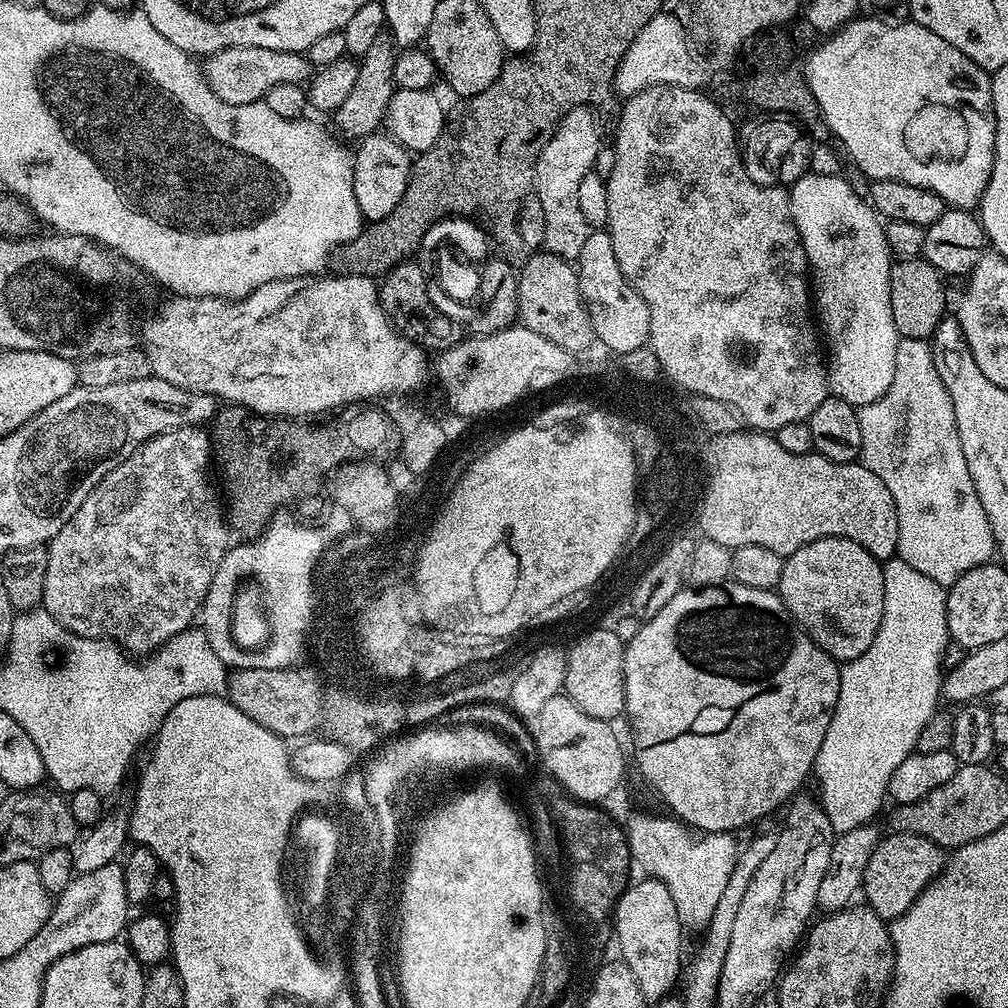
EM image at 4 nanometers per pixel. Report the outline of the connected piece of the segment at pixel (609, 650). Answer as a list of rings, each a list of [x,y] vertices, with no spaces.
[[[601,628],[596,635],[588,636],[572,654],[569,674],[564,679],[564,692],[590,718],[615,721],[615,716],[625,711],[624,699],[624,649],[625,641],[620,641],[619,631]]]

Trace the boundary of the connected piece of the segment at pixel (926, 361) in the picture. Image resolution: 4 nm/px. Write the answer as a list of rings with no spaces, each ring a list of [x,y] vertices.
[[[910,338],[901,339],[898,355],[894,358],[894,382],[890,382],[890,390],[878,398],[878,402],[870,402],[859,409],[860,425],[862,426],[862,450],[860,460],[867,468],[874,470],[882,482],[886,482],[886,490],[890,490],[890,498],[894,498],[894,506],[898,510],[898,546],[899,559],[910,562],[914,570],[926,574],[926,578],[934,578],[934,582],[950,586],[966,570],[974,570],[978,566],[989,563],[993,559],[996,539],[992,533],[992,523],[988,521],[986,510],[982,510],[982,502],[978,502],[978,490],[974,490],[974,478],[970,478],[970,470],[966,466],[966,454],[962,454],[962,442],[958,442],[958,430],[954,422],[954,406],[950,402],[950,394],[946,394],[946,386],[942,386],[942,378],[938,378],[938,370],[934,370],[932,349],[928,340]]]

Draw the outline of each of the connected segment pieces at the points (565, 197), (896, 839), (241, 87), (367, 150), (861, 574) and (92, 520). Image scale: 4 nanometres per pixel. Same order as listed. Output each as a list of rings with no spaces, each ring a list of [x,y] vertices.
[[[588,106],[567,112],[558,130],[554,130],[550,142],[546,142],[536,163],[536,193],[538,202],[542,202],[542,214],[544,215],[543,247],[569,262],[579,261],[582,245],[586,243],[590,231],[586,218],[582,218],[582,210],[578,206],[578,186],[582,178],[586,178],[586,174],[597,167],[596,155],[600,152],[600,132],[596,129],[596,120],[592,117],[592,112],[593,109]]]
[[[892,832],[885,835],[878,842],[878,846],[872,854],[870,860],[866,862],[864,871],[864,883],[862,885],[862,896],[865,896],[867,907],[873,908],[881,920],[891,922],[897,920],[905,910],[908,909],[922,894],[922,890],[928,885],[936,875],[944,871],[946,863],[945,849],[938,847],[930,838],[922,838],[918,834],[909,832]]]
[[[262,46],[227,48],[215,52],[203,61],[202,71],[210,90],[231,104],[258,104],[267,92],[282,82],[307,85],[314,75],[314,69],[307,55],[290,50],[266,50]]]
[[[373,134],[365,136],[354,148],[352,165],[354,166],[354,198],[358,198],[358,210],[365,221],[371,222],[386,218],[398,202],[402,202],[402,194],[406,194],[406,186],[412,177],[413,157],[391,135]]]
[[[818,538],[786,557],[778,595],[793,620],[837,662],[866,654],[884,613],[884,566],[850,538]]]
[[[186,426],[178,430],[170,430],[166,434],[158,434],[147,440],[139,450],[126,458],[126,462],[110,470],[110,474],[106,474],[102,482],[98,482],[98,486],[86,498],[86,502],[78,506],[70,522],[66,522],[66,526],[62,526],[62,530],[58,530],[58,534],[54,534],[54,538],[48,541],[46,586],[42,606],[66,630],[86,638],[103,638],[113,641],[133,657],[144,658],[155,652],[157,648],[163,648],[167,640],[174,638],[182,630],[193,627],[200,607],[204,605],[204,599],[210,590],[210,582],[214,582],[218,562],[222,562],[222,558],[228,553],[230,547],[230,541],[228,541],[230,524],[225,516],[226,508],[225,505],[224,508],[220,505],[220,496],[216,493],[211,478],[208,477],[208,463],[213,463],[214,460],[214,440],[204,431],[205,429],[200,426]]]

